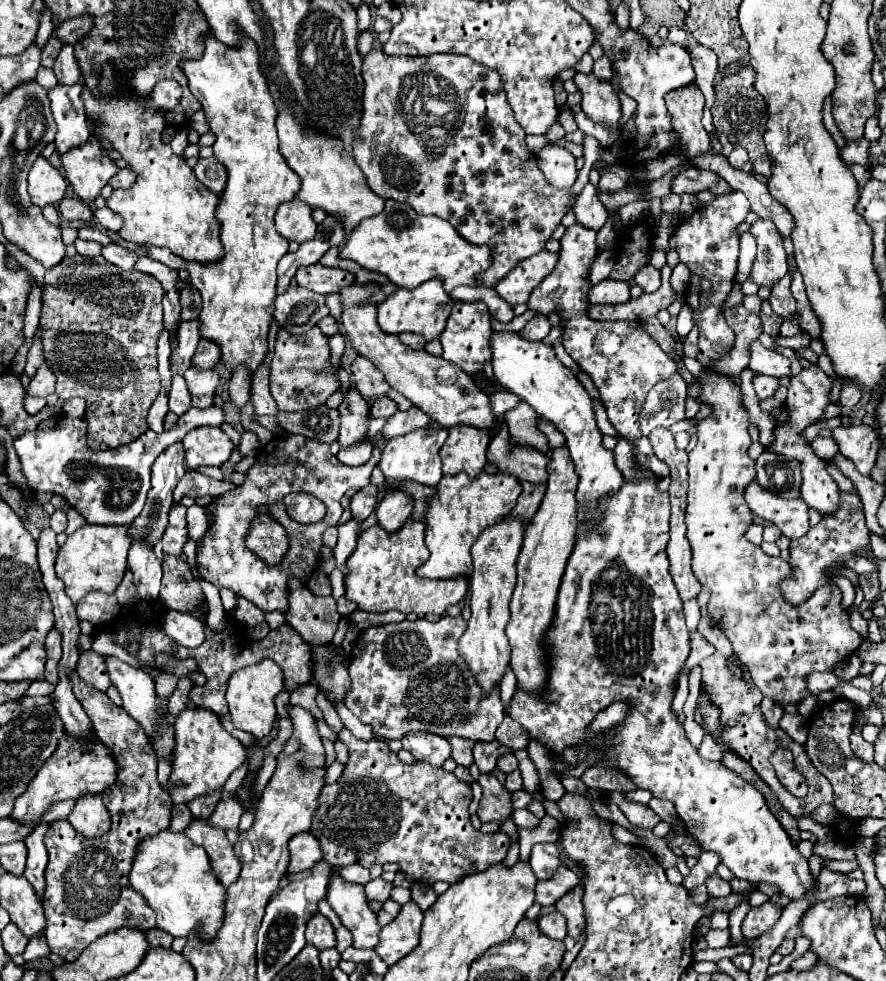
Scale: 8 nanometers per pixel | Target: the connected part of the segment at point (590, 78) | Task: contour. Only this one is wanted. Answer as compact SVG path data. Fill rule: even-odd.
M580 72L574 76L574 82L582 92L580 106L588 118L606 128L618 126L622 114L618 94L612 88L612 84L606 80L598 80L594 74L580 74Z

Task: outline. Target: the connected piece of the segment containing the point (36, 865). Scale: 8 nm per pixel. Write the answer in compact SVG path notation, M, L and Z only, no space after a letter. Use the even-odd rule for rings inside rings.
M40 824L24 840L24 844L28 848L24 876L34 886L36 896L38 896L40 902L44 898L44 888L46 888L46 880L44 880L44 870L46 870L46 864L48 864L48 854L46 854L46 846L44 846L44 834L46 834L46 830L48 830L48 824Z

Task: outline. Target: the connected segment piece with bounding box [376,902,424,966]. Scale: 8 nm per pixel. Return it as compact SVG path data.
M408 902L400 908L396 920L392 920L390 924L386 924L380 932L380 944L376 946L378 956L388 964L396 964L400 958L404 958L406 954L410 954L420 938L420 924L422 924L422 910L418 908L416 902Z

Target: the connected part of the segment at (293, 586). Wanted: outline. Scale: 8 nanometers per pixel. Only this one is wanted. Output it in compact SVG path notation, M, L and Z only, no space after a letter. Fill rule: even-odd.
M292 578L290 582L290 610L286 612L286 622L310 644L310 646L326 646L332 642L336 630L338 630L338 622L340 622L340 614L337 612L336 600L332 596L320 598L314 596L308 588L302 588L300 582L296 582Z

